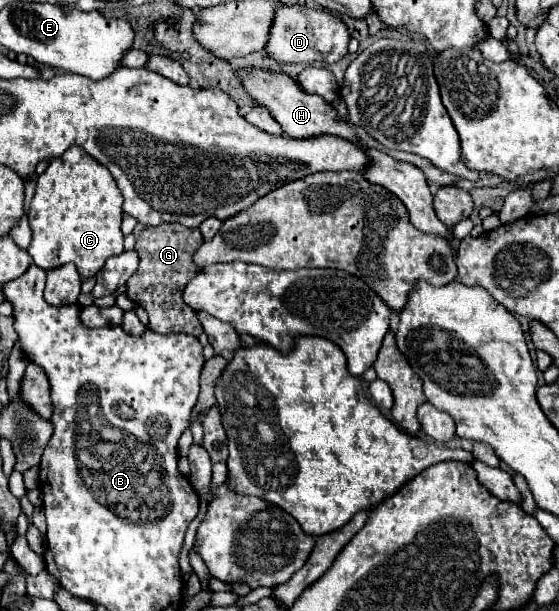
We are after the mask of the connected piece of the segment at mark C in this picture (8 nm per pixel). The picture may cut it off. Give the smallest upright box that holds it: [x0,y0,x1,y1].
[28,145,124,277]

